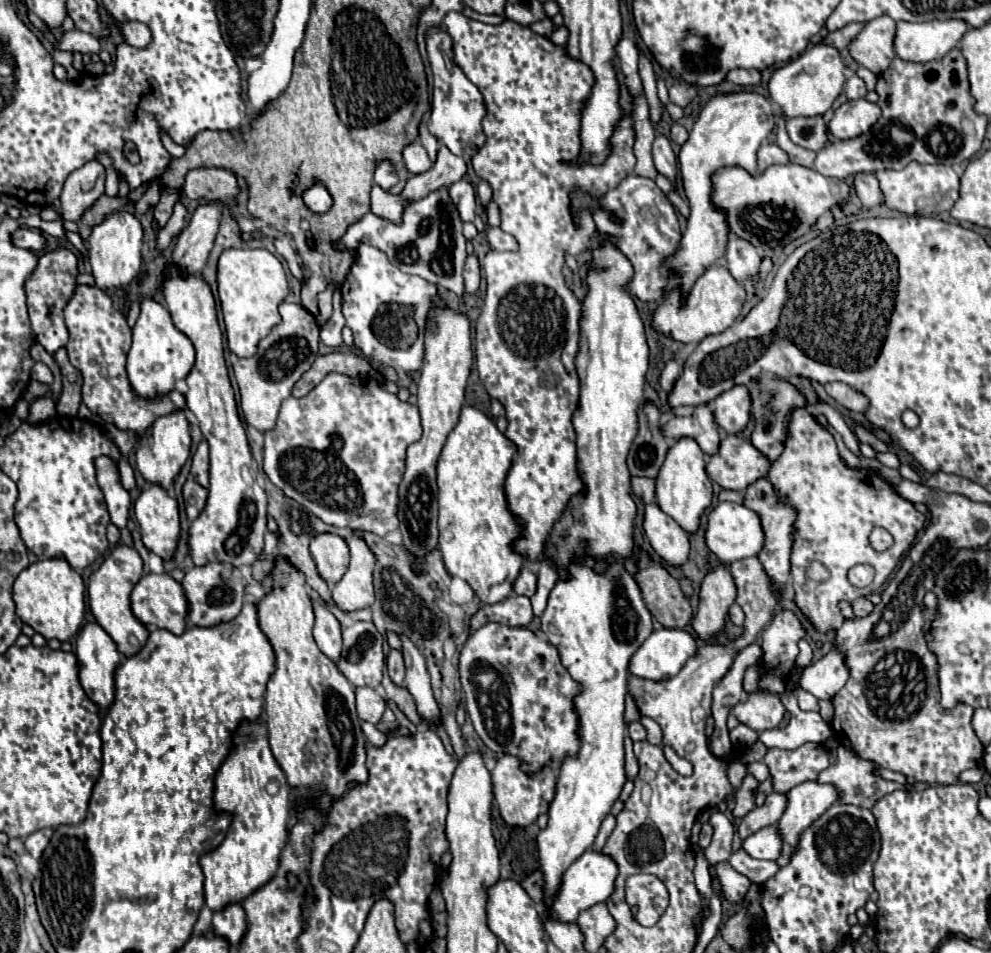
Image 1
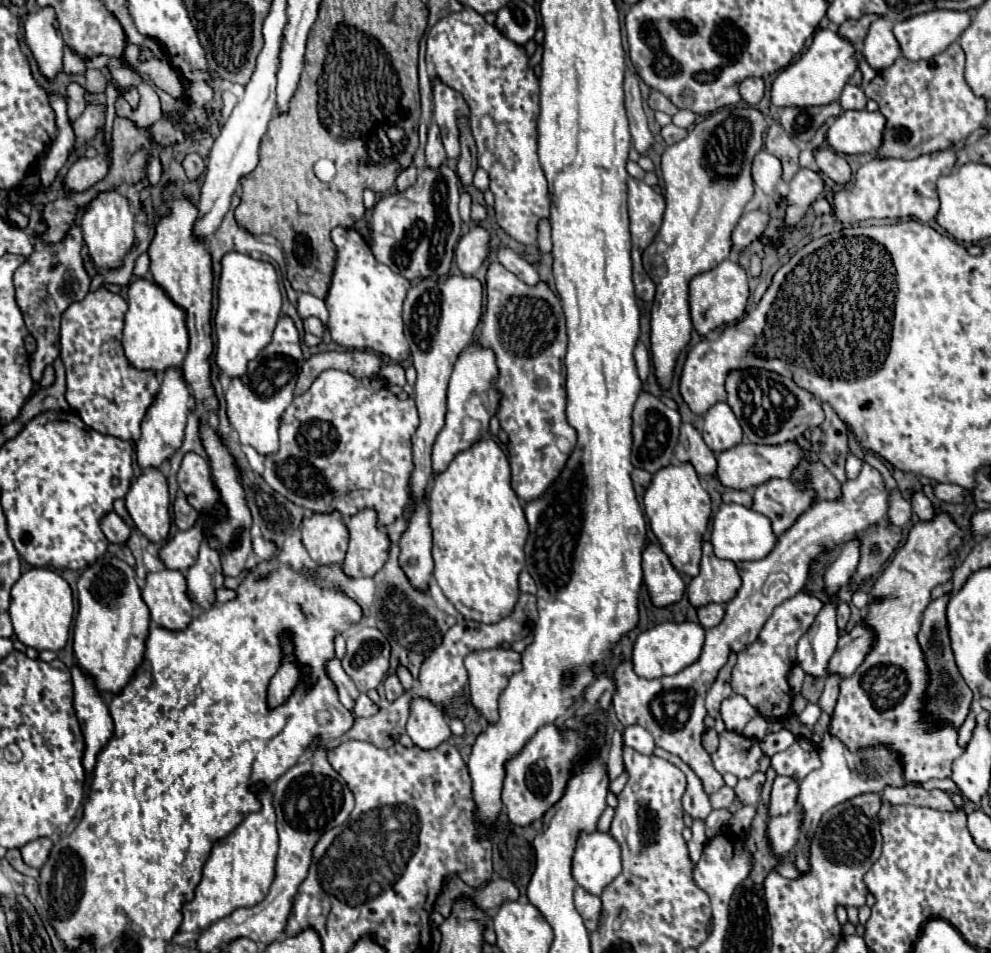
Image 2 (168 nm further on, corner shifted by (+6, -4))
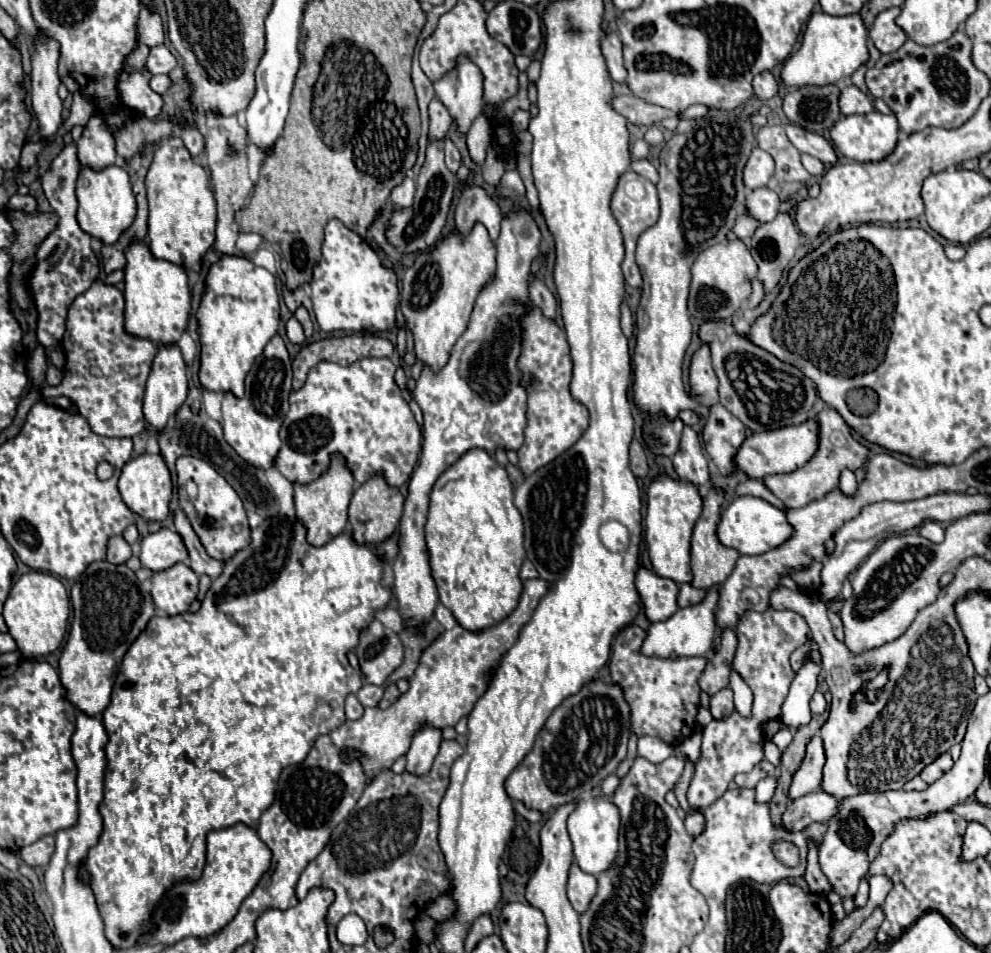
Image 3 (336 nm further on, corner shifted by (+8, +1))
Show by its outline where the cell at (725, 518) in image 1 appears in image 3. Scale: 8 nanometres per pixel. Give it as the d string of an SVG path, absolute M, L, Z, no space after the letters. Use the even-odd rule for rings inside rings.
M739 496L725 508L717 526L717 536L721 544L735 548L739 554L759 556L785 544L793 536L793 526L787 522L785 512L775 508L767 500L757 500L755 496Z

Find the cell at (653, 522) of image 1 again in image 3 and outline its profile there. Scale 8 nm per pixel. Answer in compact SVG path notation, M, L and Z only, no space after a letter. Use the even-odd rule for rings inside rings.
M651 570L637 572L637 592L645 606L645 616L649 622L667 620L677 606L677 584L673 580L661 578Z

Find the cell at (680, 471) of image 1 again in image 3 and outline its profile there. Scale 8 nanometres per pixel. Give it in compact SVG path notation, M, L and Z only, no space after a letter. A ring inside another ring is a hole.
M661 476L653 480L647 490L647 516L645 516L645 542L649 548L649 558L653 564L653 572L661 578L669 578L677 584L691 582L691 566L689 566L689 548L693 526L701 516L701 496L693 484L677 482L669 476Z

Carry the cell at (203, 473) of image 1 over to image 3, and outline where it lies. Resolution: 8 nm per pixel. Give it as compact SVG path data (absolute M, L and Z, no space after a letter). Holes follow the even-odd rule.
M181 456L177 460L177 474L179 474L179 504L181 504L181 510L189 518L189 522L191 522L195 534L199 536L201 544L205 546L207 554L211 558L217 558L217 560L225 562L227 558L231 558L241 548L247 548L249 540L251 540L247 514L245 514L241 498L229 486L229 482L219 472L215 472L205 460L197 460L193 456ZM189 480L197 484L197 490L199 490L197 498L189 498L187 492L185 492L185 484Z

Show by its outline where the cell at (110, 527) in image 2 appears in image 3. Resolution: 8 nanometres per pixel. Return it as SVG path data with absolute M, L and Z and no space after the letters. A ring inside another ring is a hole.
M113 536L109 540L109 548L107 548L107 560L111 564L125 564L131 558L131 548L129 544L123 540L123 536Z

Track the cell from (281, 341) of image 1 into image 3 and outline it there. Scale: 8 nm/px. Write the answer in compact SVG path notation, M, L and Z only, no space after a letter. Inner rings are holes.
M275 334L271 338L271 342L265 346L263 354L255 360L253 368L249 370L247 378L245 378L245 396L243 398L235 398L233 394L225 394L223 398L223 432L225 432L225 440L227 444L249 464L253 464L255 468L271 468L273 460L277 458L277 452L281 450L281 440L279 440L279 428L283 424L283 418L289 410L289 398L291 394L291 358L289 352L281 340L279 334Z

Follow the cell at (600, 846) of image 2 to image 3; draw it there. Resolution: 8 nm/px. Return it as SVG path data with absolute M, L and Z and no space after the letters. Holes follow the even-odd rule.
M597 796L597 798L583 798L577 802L575 810L569 814L567 820L567 830L573 842L573 856L575 862L583 872L589 874L601 874L611 866L611 862L617 856L617 834L619 834L619 822L621 816L617 812L617 806L607 800L607 796Z

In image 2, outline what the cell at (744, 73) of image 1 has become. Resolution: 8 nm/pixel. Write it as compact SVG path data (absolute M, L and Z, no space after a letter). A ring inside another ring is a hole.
M749 77L739 83L739 95L749 105L757 105L761 101L763 93L765 93L765 85L763 85L763 79L759 79L759 77Z

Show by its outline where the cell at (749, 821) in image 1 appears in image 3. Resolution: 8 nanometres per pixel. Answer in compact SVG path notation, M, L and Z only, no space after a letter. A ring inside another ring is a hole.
M815 734L811 738L811 742L807 744L807 756L801 764L801 768L795 772L791 788L789 788L789 796L801 798L813 790L817 790L821 786L821 768L825 766L825 748L823 748L823 740L819 734Z

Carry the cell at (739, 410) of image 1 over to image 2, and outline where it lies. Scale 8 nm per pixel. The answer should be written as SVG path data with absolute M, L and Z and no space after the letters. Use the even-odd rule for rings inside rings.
M715 403L705 413L703 439L713 453L721 453L725 449L735 447L737 443L741 443L741 437L741 425L727 403Z

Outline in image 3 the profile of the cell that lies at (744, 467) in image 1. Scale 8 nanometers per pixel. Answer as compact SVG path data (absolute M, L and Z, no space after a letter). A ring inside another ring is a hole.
M807 420L805 424L795 424L795 426L785 426L769 432L757 432L749 436L737 456L735 464L739 470L743 470L749 478L763 478L769 474L781 474L781 472L793 472L809 460L817 452L817 420Z

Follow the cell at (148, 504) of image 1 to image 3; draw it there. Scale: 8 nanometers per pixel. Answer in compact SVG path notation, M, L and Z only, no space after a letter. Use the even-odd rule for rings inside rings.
M139 454L131 458L119 476L119 492L123 502L145 520L165 520L169 514L169 500L171 500L171 474L161 454Z

